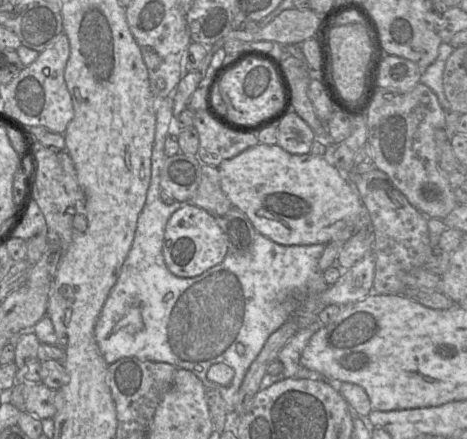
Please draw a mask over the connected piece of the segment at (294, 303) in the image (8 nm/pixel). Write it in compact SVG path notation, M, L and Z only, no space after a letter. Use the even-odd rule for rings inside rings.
M172 94L169 97L158 99L157 102L157 115L156 115L156 130L155 130L155 139L154 139L154 145L152 150L152 158L151 158L151 179L150 179L150 185L147 191L146 196L146 202L145 205L138 217L137 221L137 227L136 232L134 236L134 240L132 243L132 246L128 252L128 255L121 267L119 276L111 288L109 295L103 305L103 308L97 318L97 321L95 323L94 327L94 335L95 340L97 343L97 346L105 360L105 362L110 365L117 360L125 357L136 357L143 361L153 361L153 362L163 362L173 365L176 368L182 368L185 370L189 370L192 372L205 386L205 388L214 389L219 392L221 397L223 398L225 404L227 413L233 412L234 407L237 402L237 395L239 388L242 384L242 381L252 364L252 362L256 359L260 351L262 350L263 346L265 345L267 339L269 336L277 331L285 322L287 322L294 313L297 312L298 308L302 306L303 300L306 299L309 296L315 296L323 291L325 291L329 285L326 283L323 272L319 268L319 259L321 255L324 253L324 250L326 248L326 244L312 244L312 245L282 245L274 242L273 240L269 239L268 237L256 233L253 250L252 253L245 257L236 257L232 254L227 254L224 260L208 269L204 273L202 273L199 276L192 277L192 278L184 278L174 275L166 266L162 248L163 248L163 241L164 241L164 233L166 224L171 217L171 215L177 211L179 208L184 206L187 203L191 202L179 202L175 201L172 204L166 204L162 201L160 197L160 179L161 179L161 171L164 164L164 160L166 158L164 153L164 144L166 137L169 135L169 127L171 124L173 115L173 99ZM238 344L242 344L245 348L245 354L239 355L236 351L236 347ZM217 363L223 363L228 366L230 366L234 370L234 377L232 379L232 382L228 386L222 386L218 383L209 381L207 378L207 372L209 368L213 364Z

